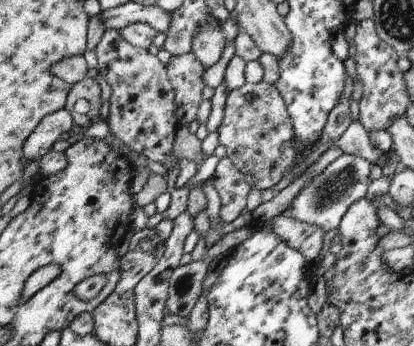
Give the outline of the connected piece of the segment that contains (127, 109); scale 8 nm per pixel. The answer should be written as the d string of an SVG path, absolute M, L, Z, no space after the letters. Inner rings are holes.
M105 30L95 48L98 58L97 70L106 78L112 88L109 98L110 108L108 126L110 131L131 150L143 154L146 158L162 164L167 169L178 161L171 153L175 137L180 128L179 117L176 116L175 89L172 88L170 77L164 64L152 55L148 49L140 49L126 40L119 30Z

